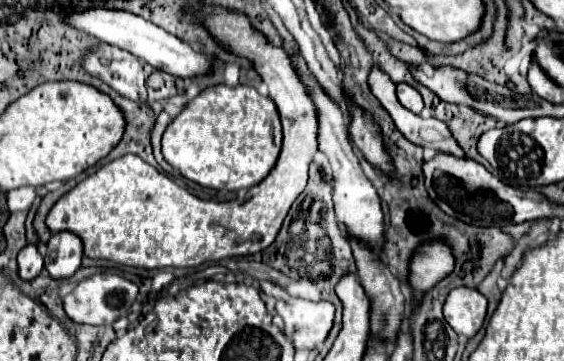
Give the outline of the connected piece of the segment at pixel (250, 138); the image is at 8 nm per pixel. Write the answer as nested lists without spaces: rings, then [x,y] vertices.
[[[211,86],[195,96],[163,134],[163,156],[185,178],[207,188],[251,188],[273,170],[281,150],[275,104],[253,86]]]

